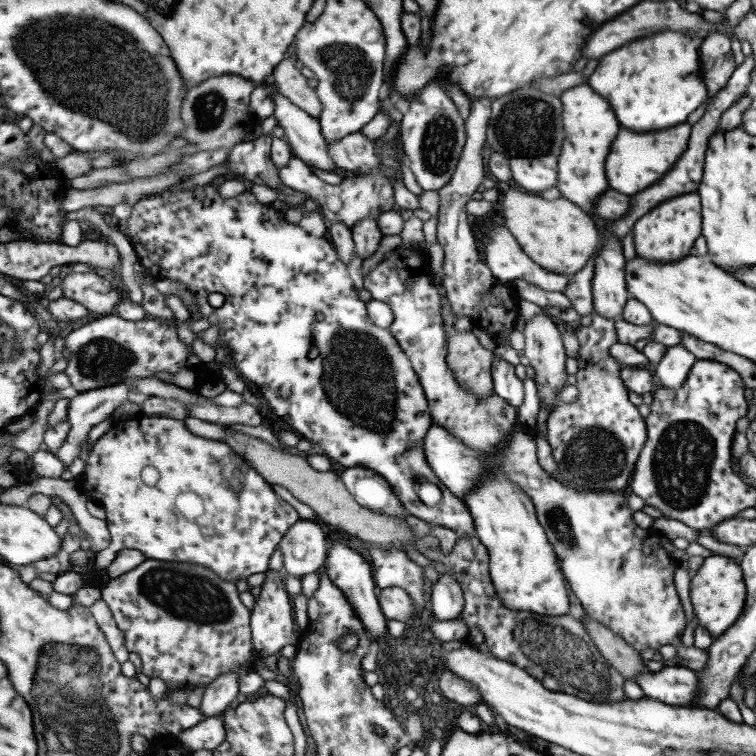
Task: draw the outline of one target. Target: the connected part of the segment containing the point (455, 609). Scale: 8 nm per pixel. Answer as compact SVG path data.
M445 574L433 586L431 606L437 620L455 620L465 612L465 592L453 576Z

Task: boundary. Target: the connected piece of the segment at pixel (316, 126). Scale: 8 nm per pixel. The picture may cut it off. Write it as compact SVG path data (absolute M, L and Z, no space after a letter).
M279 90L273 96L275 100L275 118L279 126L287 132L287 142L291 144L295 158L305 160L311 168L323 170L327 174L335 172L339 166L331 156L331 146L323 134L323 126L317 118L305 114L305 110L297 108L289 98L285 98Z

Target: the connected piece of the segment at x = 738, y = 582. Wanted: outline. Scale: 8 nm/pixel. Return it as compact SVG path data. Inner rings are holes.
M709 556L699 566L697 574L691 578L691 590L689 590L689 602L693 608L693 614L697 614L697 626L703 626L711 638L719 638L735 620L739 620L743 606L745 606L745 584L743 574L737 562L725 556Z

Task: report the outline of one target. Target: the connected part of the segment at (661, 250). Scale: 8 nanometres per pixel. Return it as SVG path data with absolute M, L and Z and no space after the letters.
M697 190L661 202L633 224L635 254L653 262L673 262L689 256L693 242L701 236L701 200Z

